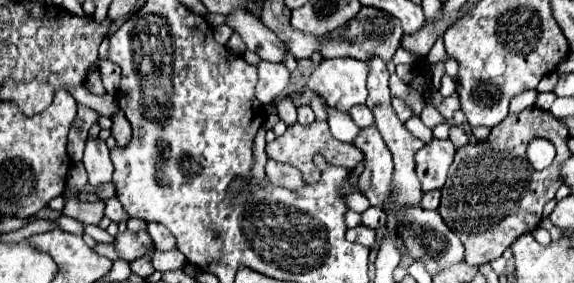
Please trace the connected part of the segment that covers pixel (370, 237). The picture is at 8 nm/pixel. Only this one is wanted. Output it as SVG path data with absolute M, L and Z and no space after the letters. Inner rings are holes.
M358 225L354 229L348 229L346 233L348 241L354 241L354 243L362 243L370 249L374 249L374 243L376 243L376 233L372 227L366 227L366 225Z

